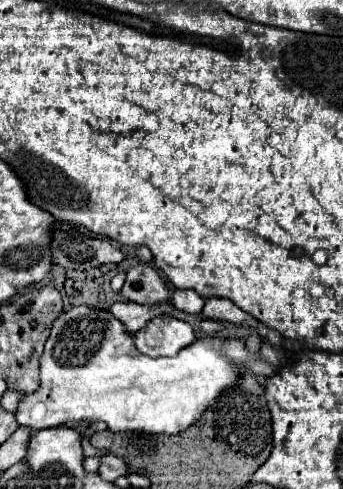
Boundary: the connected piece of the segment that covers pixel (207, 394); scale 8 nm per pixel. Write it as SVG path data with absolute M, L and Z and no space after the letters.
M74 306L62 312L46 340L44 354L40 358L40 388L32 396L22 396L16 420L20 426L32 430L54 428L66 422L106 422L112 432L142 432L142 434L180 434L194 426L204 412L232 386L236 386L246 368L254 362L266 362L276 368L294 364L294 358L284 350L276 348L268 340L262 340L258 356L252 354L242 338L198 338L190 346L182 348L174 358L148 358L134 346L132 334L126 332L124 324L108 310L90 306Z

